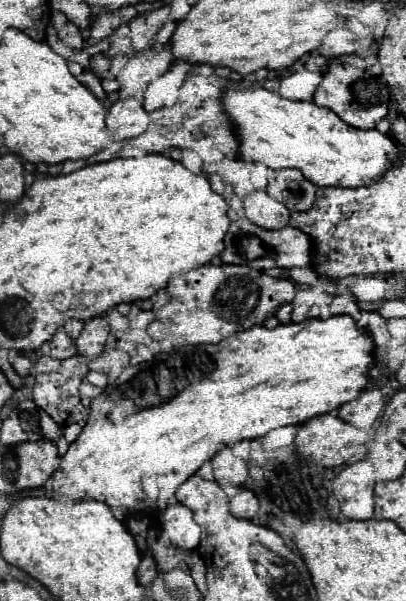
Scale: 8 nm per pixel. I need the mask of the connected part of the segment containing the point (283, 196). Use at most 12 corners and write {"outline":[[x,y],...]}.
{"outline":[[293,168],[273,170],[265,192],[289,212],[307,210],[315,186]]}

